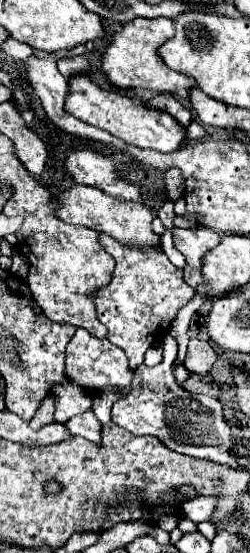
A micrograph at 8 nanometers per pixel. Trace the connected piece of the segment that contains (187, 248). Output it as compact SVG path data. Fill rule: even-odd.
M192 227L192 229L172 229L176 249L186 257L186 263L200 269L200 259L210 249L220 243L220 235L208 227Z

